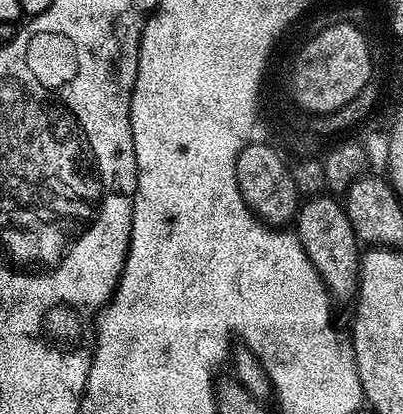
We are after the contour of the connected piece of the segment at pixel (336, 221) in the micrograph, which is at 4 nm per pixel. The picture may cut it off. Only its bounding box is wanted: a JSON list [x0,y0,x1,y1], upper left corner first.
[297,195,361,298]

